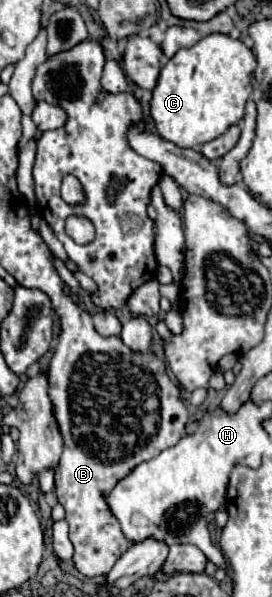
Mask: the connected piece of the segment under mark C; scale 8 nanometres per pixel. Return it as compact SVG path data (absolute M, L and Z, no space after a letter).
M223 33L207 35L193 47L179 49L161 69L153 89L149 113L155 131L179 147L197 147L219 137L243 117L245 101L253 91L255 67L251 49Z

